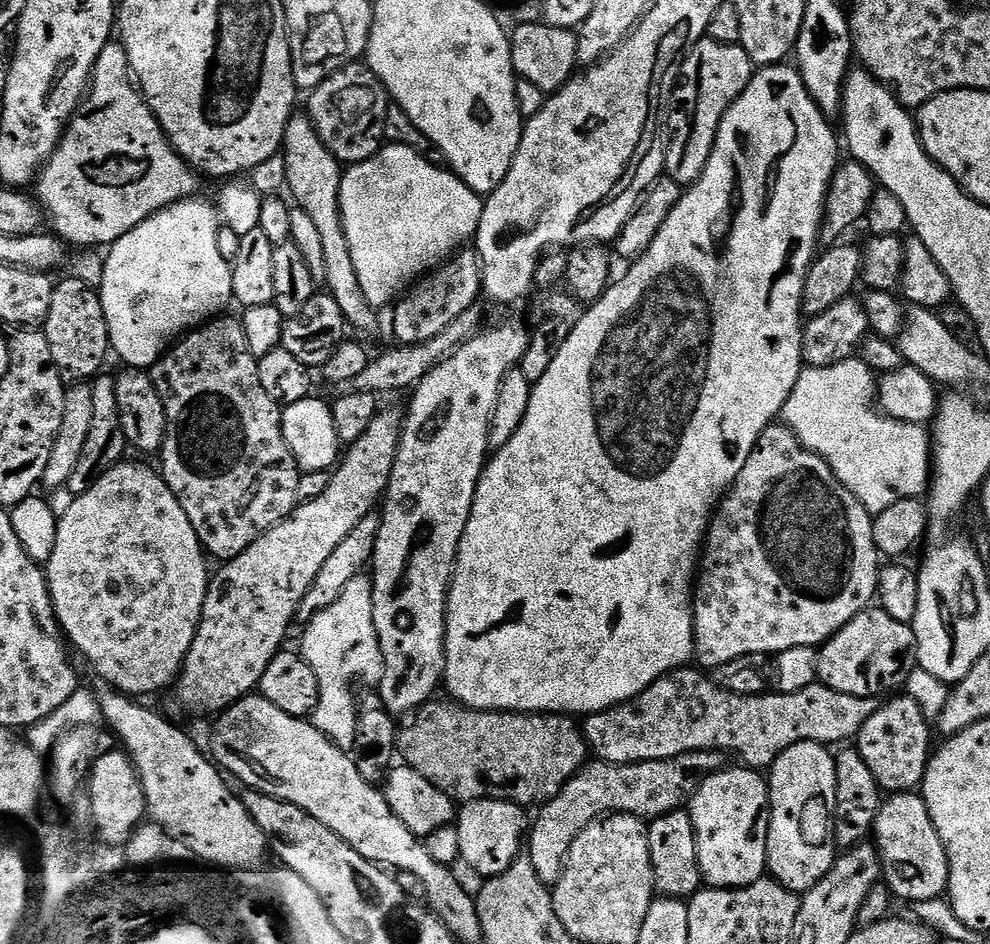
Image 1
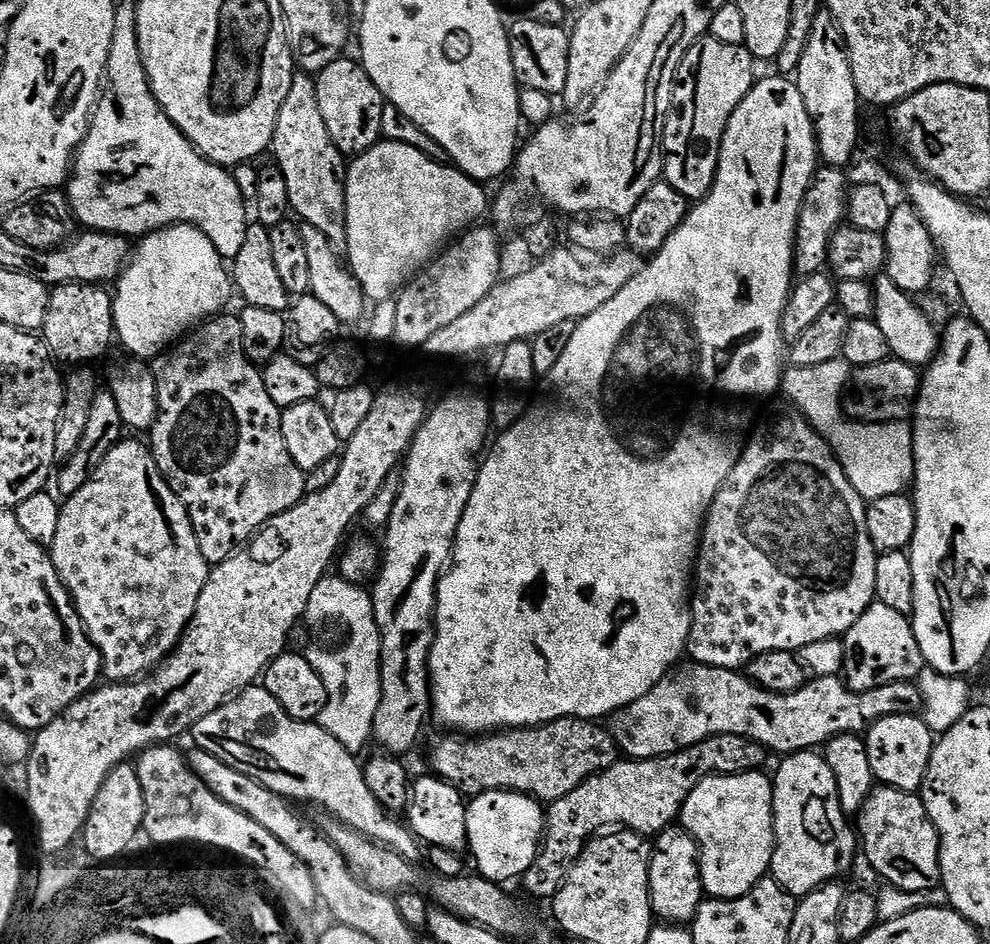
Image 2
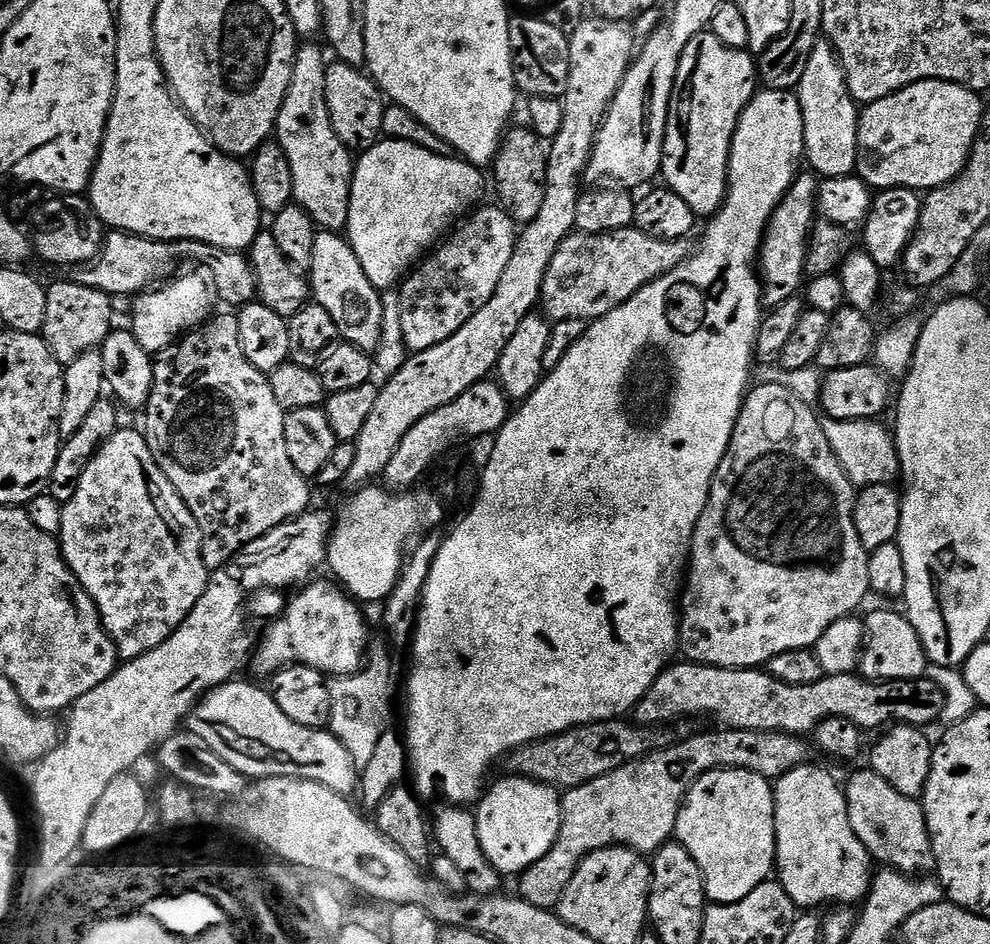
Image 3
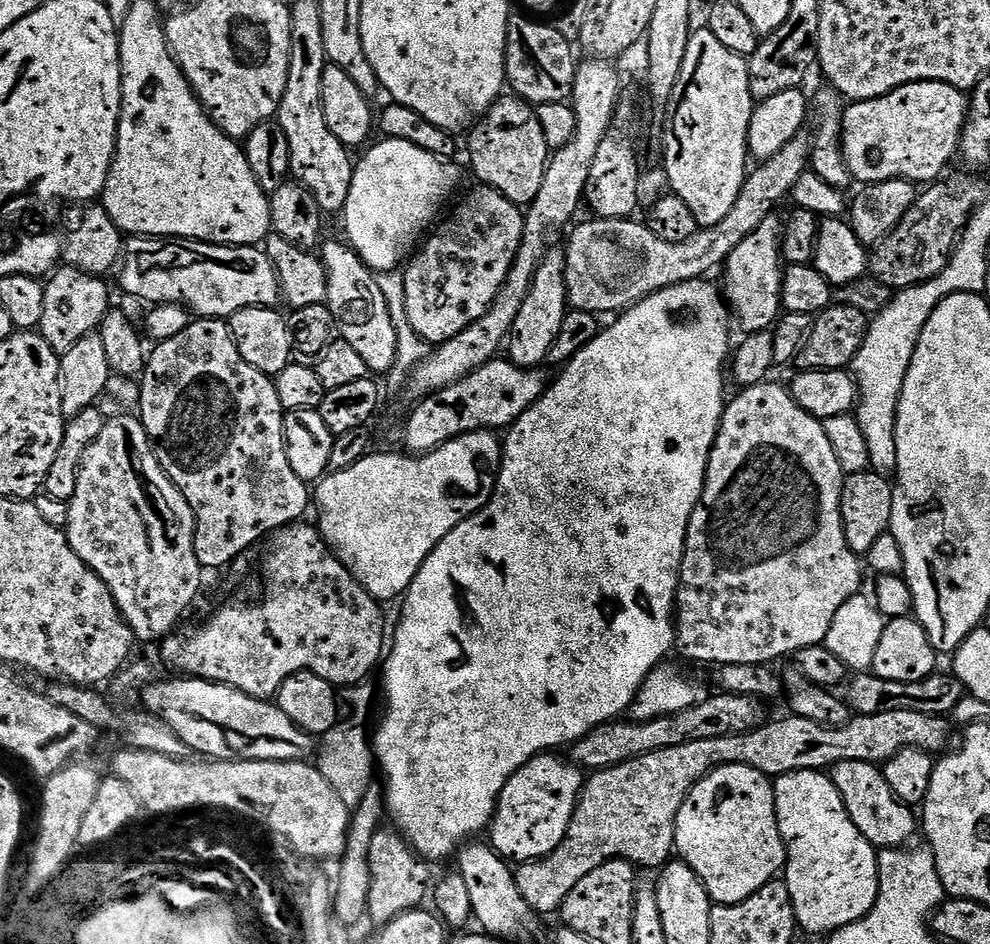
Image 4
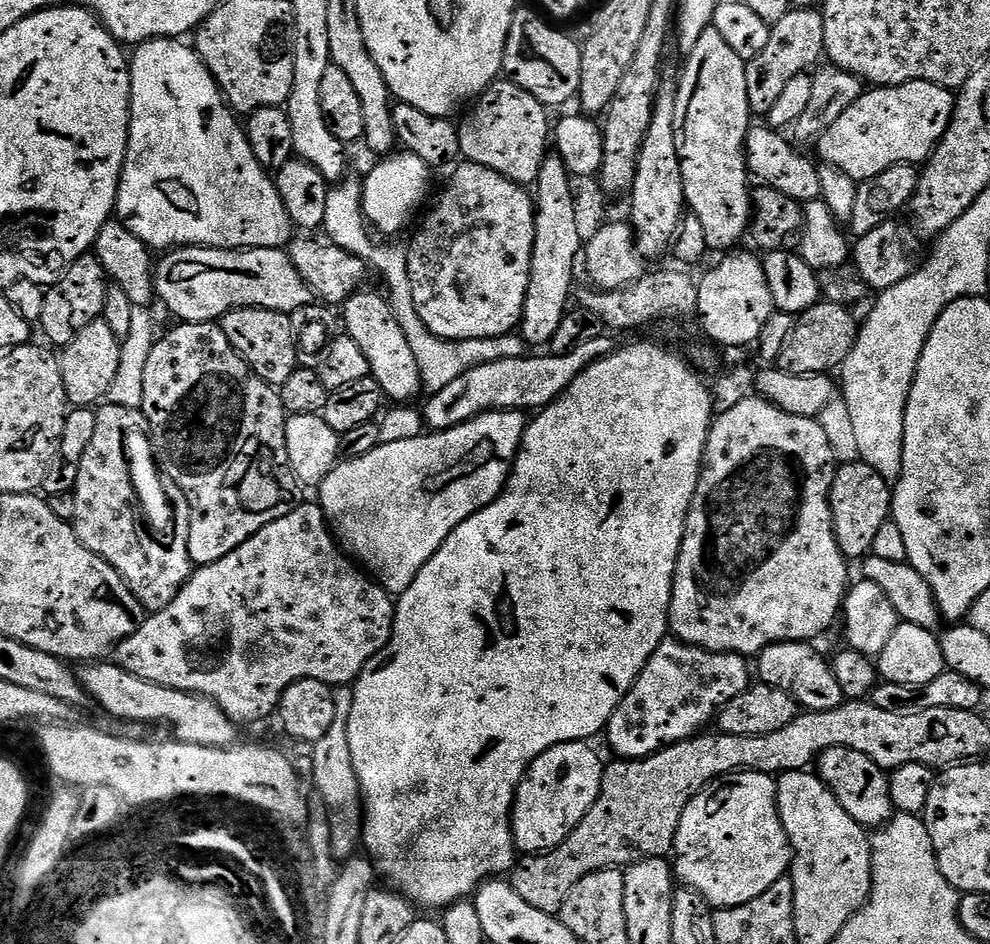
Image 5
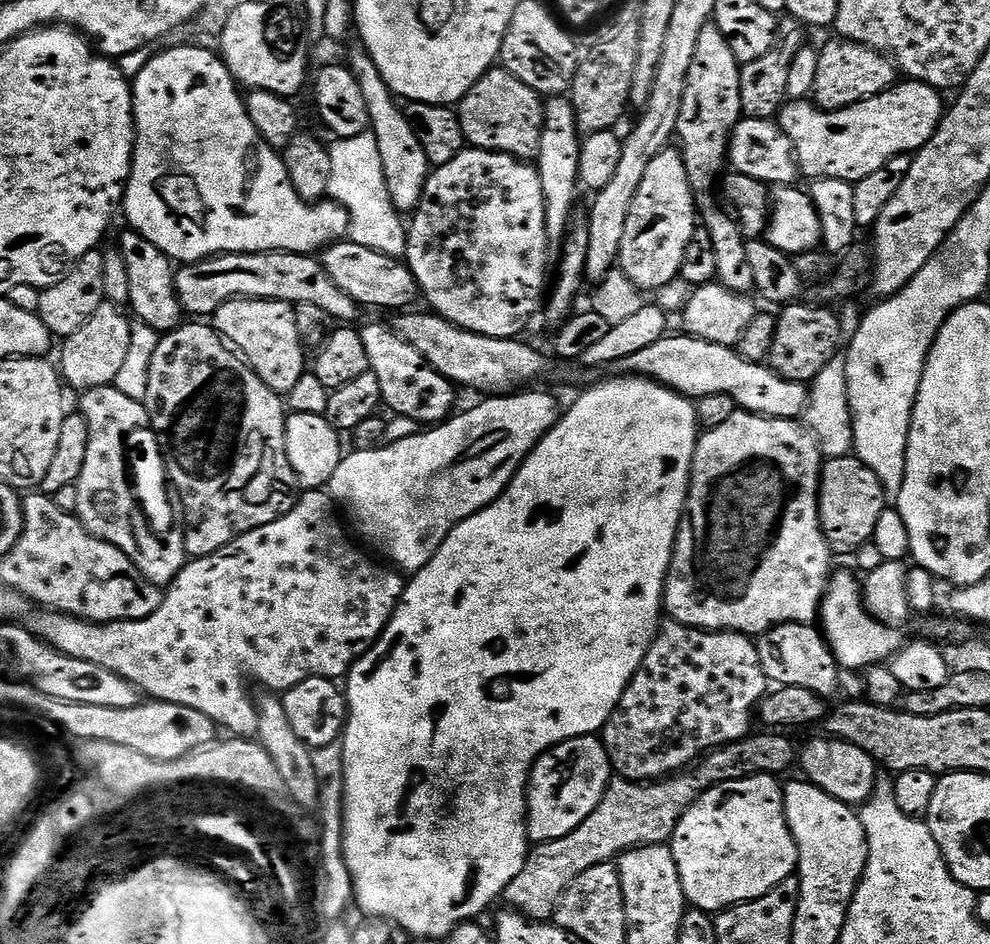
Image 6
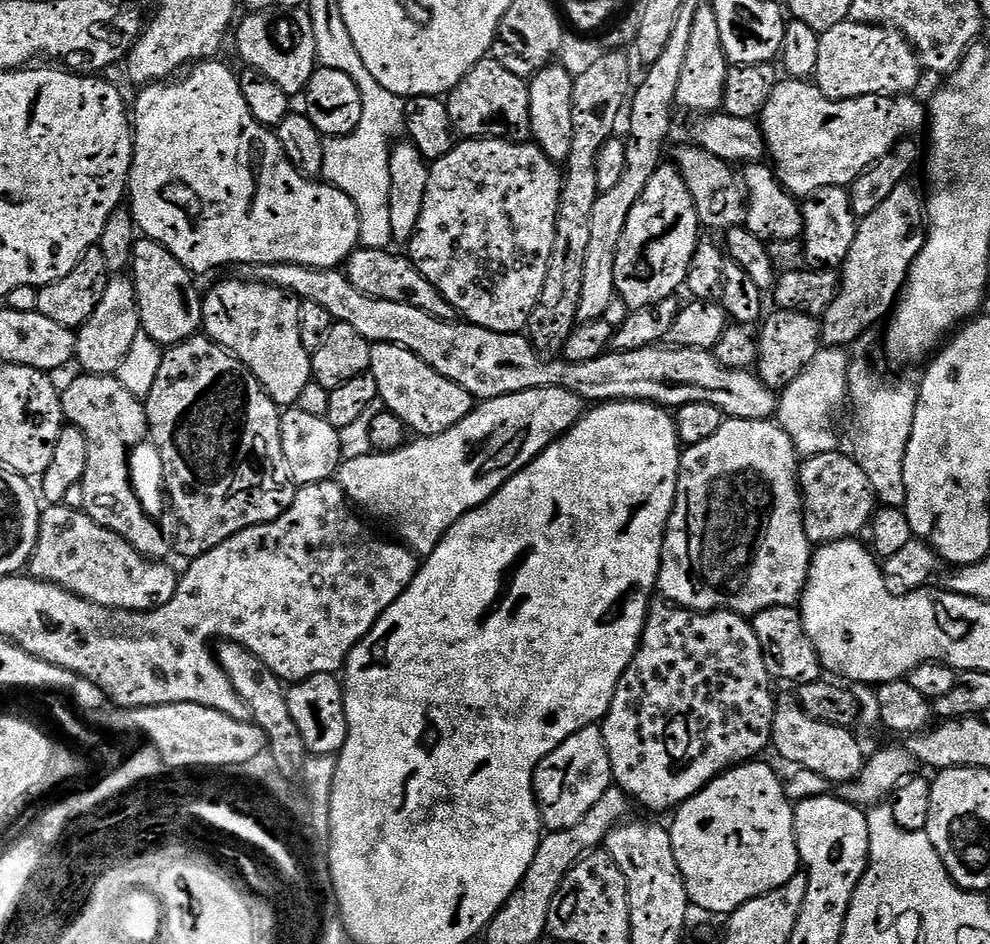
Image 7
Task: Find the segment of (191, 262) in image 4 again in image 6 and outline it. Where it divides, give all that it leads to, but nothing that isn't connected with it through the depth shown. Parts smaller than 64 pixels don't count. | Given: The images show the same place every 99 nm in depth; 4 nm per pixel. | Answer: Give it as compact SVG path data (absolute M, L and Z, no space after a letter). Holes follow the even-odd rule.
M249 252L247 254L229 254L227 256L213 256L210 260L200 260L196 264L186 264L176 268L176 289L180 295L180 304L185 313L194 315L196 318L211 317L228 300L239 300L247 298L249 300L277 300L290 305L309 304L319 306L326 310L341 325L348 326L362 313L361 305L350 298L343 290L338 290L326 274L323 263L315 255L302 252Z

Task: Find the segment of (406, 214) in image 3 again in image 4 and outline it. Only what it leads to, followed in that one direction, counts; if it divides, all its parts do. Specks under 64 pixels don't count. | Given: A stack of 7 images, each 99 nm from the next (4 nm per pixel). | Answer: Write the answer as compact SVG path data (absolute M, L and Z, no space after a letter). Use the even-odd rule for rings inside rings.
M387 138L381 141L381 144L373 143L355 165L348 207L342 213L345 218L344 228L348 231L347 243L355 248L365 264L377 274L397 271L419 249L422 241L441 219L440 211L453 203L452 195L460 184L460 168L452 164L456 162L451 159L435 156L418 146L410 146L410 142Z

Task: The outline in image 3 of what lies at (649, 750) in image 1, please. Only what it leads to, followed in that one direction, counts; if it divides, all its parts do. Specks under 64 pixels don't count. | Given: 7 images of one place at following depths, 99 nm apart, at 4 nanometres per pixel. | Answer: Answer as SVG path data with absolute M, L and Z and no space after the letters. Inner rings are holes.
M683 663L665 668L636 705L634 716L641 725L668 726L677 718L700 715L713 716L721 720L721 725L743 728L746 732L788 732L792 736L804 736L815 733L816 727L828 716L846 718L861 730L868 730L883 729L893 722L928 726L924 724L937 723L943 714L944 694L927 678L877 682L865 680L859 674L826 674L810 686L790 686L778 682L767 670L709 668L706 664Z

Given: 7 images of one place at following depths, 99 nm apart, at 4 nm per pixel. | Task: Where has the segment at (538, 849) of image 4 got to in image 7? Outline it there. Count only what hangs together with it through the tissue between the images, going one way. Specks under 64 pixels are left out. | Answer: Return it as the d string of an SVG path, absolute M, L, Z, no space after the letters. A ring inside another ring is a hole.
M589 726L578 730L559 744L536 771L534 786L543 827L548 832L561 832L570 826L578 826L578 822L586 818L586 810L590 810L590 806L594 806L613 784L610 754L600 728Z

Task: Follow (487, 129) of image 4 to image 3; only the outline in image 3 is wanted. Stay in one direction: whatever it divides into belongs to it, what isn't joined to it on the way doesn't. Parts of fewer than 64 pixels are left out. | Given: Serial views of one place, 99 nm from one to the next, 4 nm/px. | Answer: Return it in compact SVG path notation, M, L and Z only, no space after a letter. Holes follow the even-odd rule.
M531 127L514 128L500 141L500 151L496 153L496 192L500 195L499 207L510 214L517 226L523 226L534 222L534 218L538 218L538 210L542 210L542 198L546 198L544 179L548 169L548 153Z

